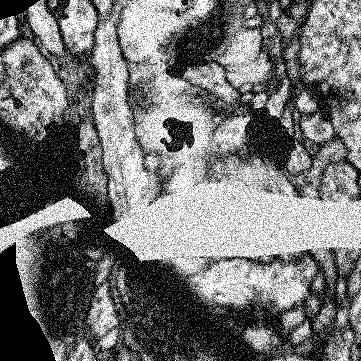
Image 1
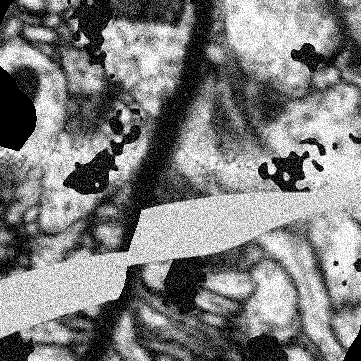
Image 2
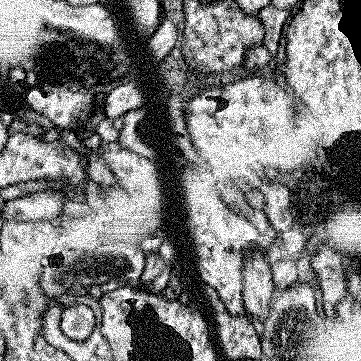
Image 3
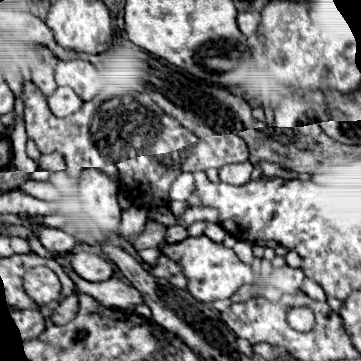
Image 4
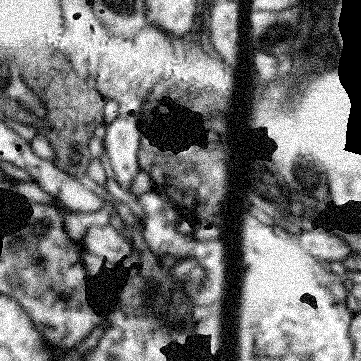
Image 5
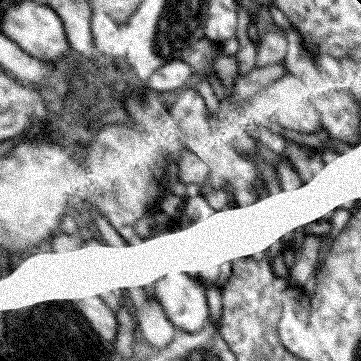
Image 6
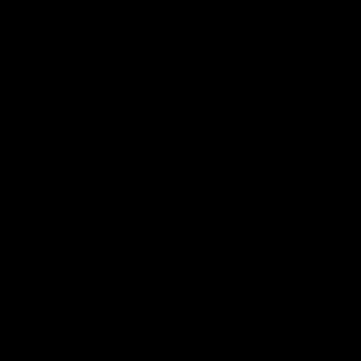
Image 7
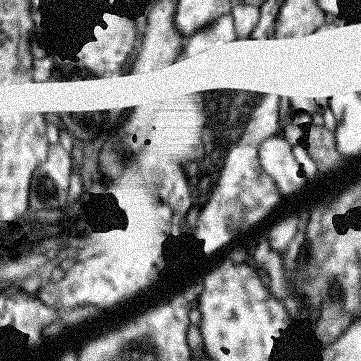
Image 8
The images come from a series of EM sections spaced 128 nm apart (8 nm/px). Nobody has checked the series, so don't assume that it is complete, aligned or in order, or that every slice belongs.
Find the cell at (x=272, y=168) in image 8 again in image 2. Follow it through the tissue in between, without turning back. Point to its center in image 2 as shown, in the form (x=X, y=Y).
(x=113, y=234)

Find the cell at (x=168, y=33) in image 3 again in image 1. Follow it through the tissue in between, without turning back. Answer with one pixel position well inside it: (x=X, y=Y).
(x=38, y=15)

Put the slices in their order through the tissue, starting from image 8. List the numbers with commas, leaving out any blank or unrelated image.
8, 5, 4, 2, 1, 6, 3

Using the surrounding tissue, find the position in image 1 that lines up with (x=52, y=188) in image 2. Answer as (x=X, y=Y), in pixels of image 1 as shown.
(x=284, y=309)

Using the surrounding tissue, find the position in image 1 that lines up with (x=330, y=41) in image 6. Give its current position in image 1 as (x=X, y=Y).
(x=348, y=88)

